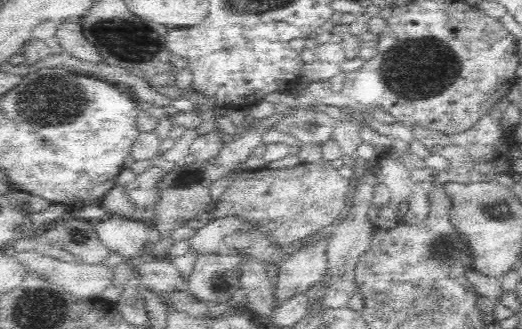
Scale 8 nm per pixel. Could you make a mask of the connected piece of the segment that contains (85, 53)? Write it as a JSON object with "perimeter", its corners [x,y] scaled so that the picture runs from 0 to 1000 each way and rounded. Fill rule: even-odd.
{"perimeter":[[[149,58],[130,61],[115,76],[107,109],[117,140],[115,155],[163,188],[186,195],[199,188],[188,143],[167,125],[167,116],[159,109]]]}

